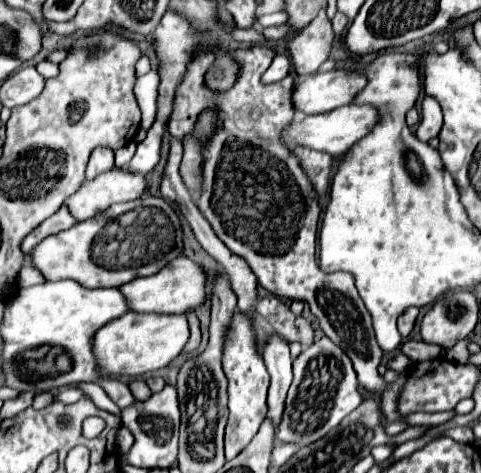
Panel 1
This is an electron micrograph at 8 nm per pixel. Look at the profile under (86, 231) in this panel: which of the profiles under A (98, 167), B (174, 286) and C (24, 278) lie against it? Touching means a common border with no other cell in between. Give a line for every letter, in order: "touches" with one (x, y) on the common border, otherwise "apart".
A: apart
B: touches (150, 275)
C: touches (37, 270)

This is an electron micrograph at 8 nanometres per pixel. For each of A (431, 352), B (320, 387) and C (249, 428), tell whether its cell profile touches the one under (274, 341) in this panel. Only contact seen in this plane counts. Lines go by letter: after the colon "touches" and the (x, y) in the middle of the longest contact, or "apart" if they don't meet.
A: apart
B: touches (286, 395)
C: touches (269, 383)

